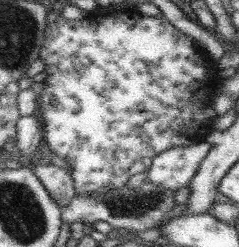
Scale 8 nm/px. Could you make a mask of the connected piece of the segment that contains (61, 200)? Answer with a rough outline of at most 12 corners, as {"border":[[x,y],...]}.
{"border":[[35,163],[31,168],[61,208],[75,197],[68,170]]}

